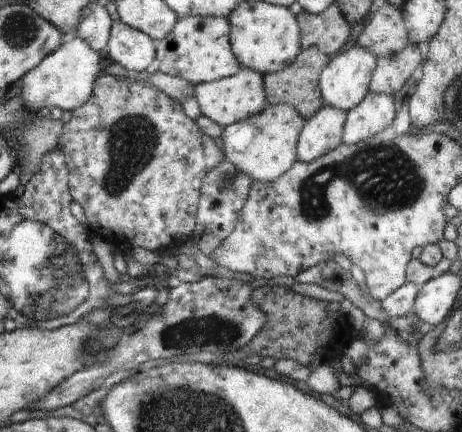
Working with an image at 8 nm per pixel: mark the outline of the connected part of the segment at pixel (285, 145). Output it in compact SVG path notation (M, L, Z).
M290 104L269 105L260 114L223 127L223 152L238 170L256 182L276 182L297 160L297 140L304 126L298 110Z

